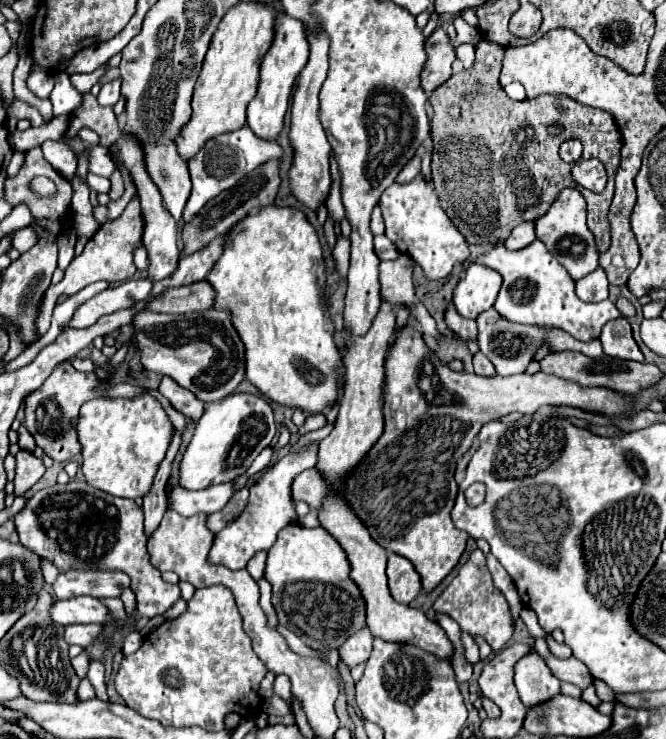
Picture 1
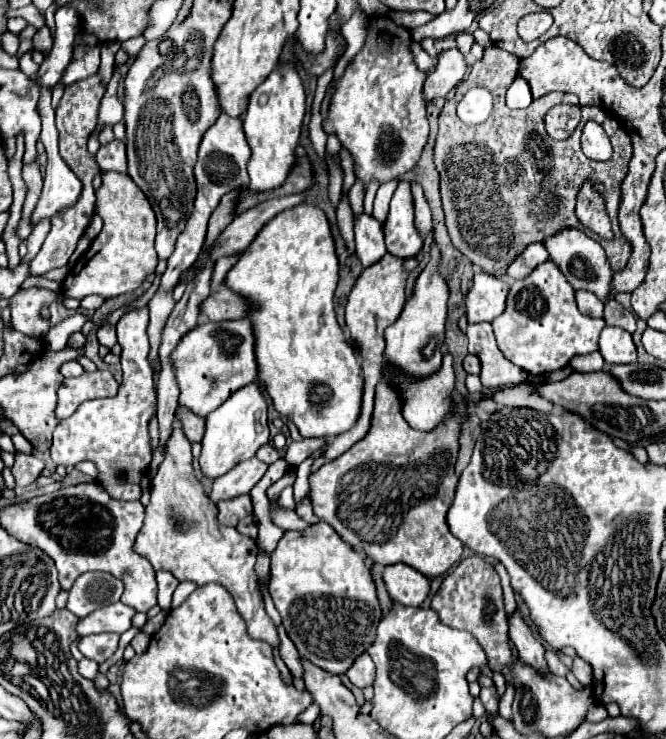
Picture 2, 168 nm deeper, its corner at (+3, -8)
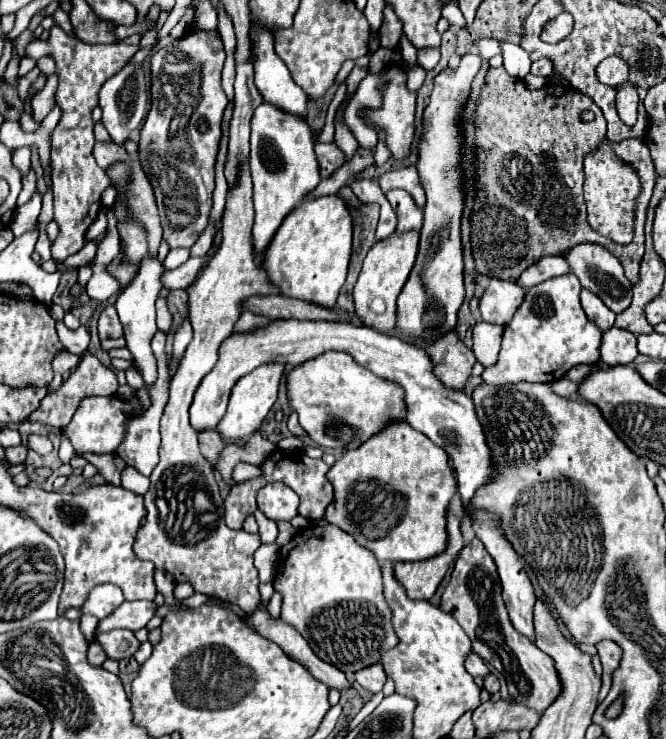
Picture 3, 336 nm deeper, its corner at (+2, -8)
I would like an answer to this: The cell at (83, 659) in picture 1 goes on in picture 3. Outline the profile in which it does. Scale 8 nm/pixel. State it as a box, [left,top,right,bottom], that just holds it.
[88,642,106,666]

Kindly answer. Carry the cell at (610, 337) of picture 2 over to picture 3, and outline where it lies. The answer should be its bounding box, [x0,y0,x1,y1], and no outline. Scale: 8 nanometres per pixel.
[600,328,638,366]

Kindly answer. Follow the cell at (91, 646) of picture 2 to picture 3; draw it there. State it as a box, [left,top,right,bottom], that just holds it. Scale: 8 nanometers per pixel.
[96,630,140,660]

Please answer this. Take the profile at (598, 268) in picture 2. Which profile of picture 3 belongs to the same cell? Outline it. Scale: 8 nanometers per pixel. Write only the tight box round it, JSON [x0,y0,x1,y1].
[564,244,632,312]

